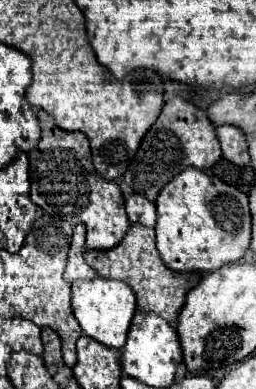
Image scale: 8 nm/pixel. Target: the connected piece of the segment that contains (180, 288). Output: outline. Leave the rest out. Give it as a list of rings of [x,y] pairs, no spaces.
[[[132,224],[130,230],[126,232],[124,240],[108,250],[108,252],[100,252],[100,250],[86,250],[84,260],[88,266],[92,266],[98,276],[102,278],[116,278],[126,282],[134,294],[136,294],[136,302],[138,308],[142,312],[156,312],[158,316],[162,316],[164,320],[168,320],[170,326],[176,324],[176,318],[184,306],[186,294],[200,282],[200,274],[198,272],[174,272],[170,268],[164,266],[164,262],[158,256],[156,250],[156,240],[154,240],[154,230],[152,228],[144,228],[142,224]]]

